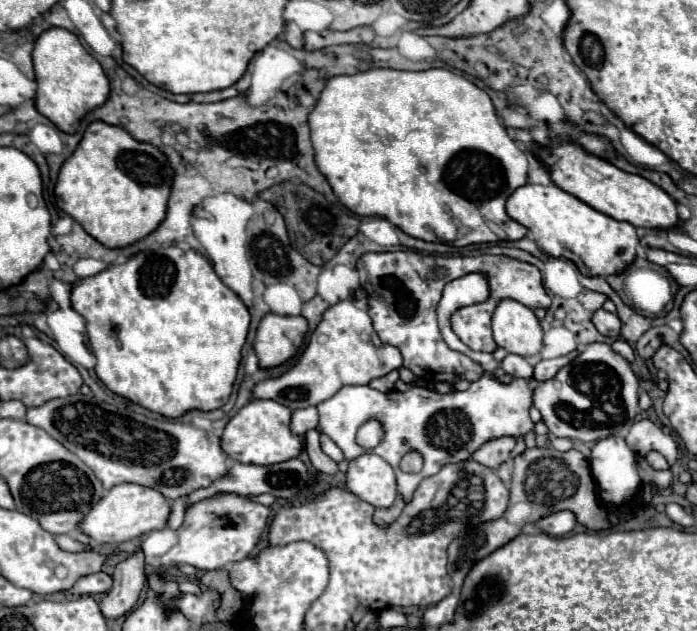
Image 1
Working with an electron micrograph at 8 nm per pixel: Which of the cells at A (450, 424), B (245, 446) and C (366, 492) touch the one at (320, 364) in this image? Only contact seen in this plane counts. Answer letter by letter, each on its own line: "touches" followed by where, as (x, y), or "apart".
A: touches (340, 389)
B: touches (274, 401)
C: apart

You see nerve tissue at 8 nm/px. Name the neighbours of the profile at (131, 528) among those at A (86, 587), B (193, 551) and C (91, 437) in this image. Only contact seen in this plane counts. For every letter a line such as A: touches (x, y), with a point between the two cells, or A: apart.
A: apart
B: touches (152, 531)
C: touches (143, 486)

